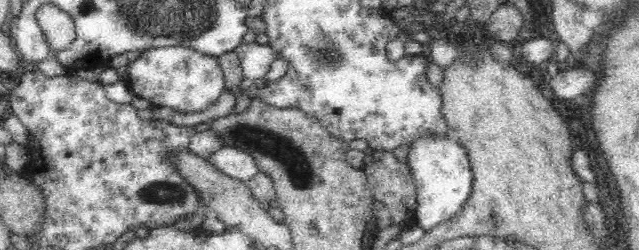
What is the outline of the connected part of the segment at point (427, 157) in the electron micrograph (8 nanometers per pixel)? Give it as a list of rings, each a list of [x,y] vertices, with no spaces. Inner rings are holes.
[[[423,134],[411,142],[408,165],[416,182],[416,225],[429,231],[448,222],[462,210],[473,186],[473,173],[466,150],[446,136]]]

